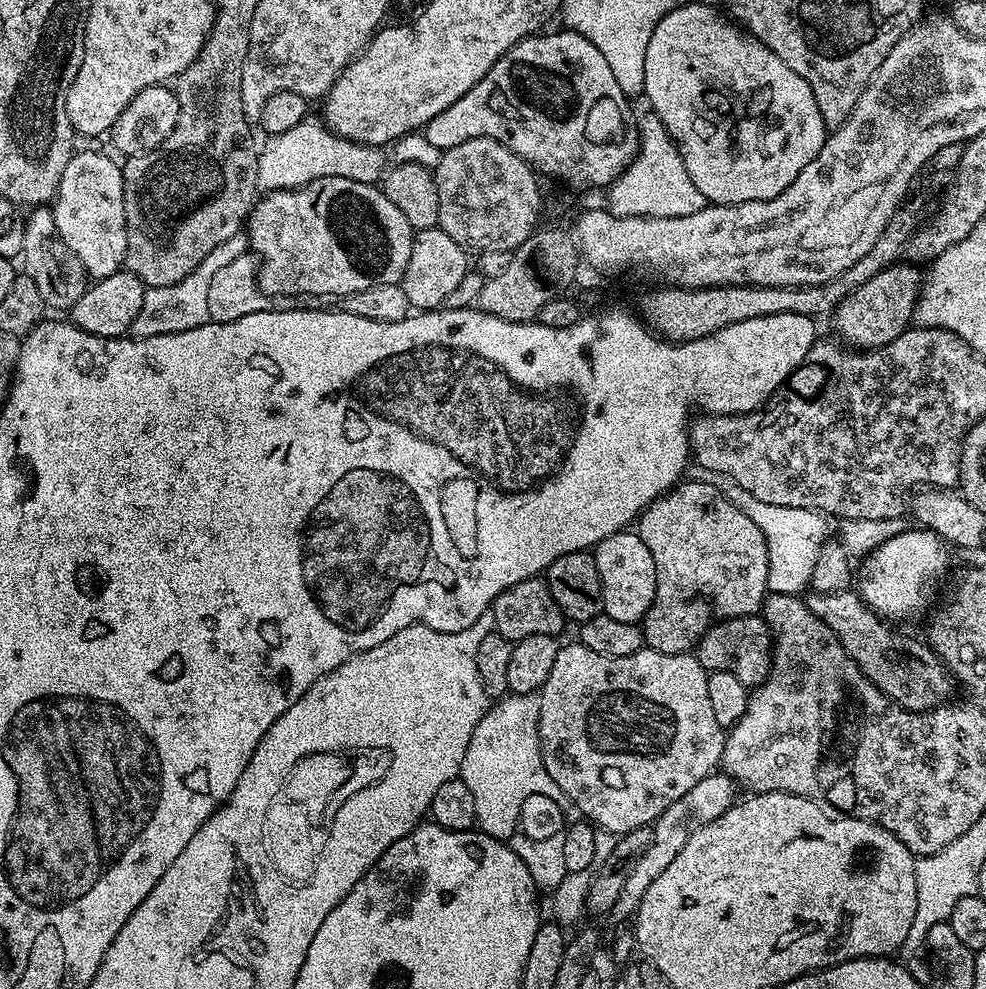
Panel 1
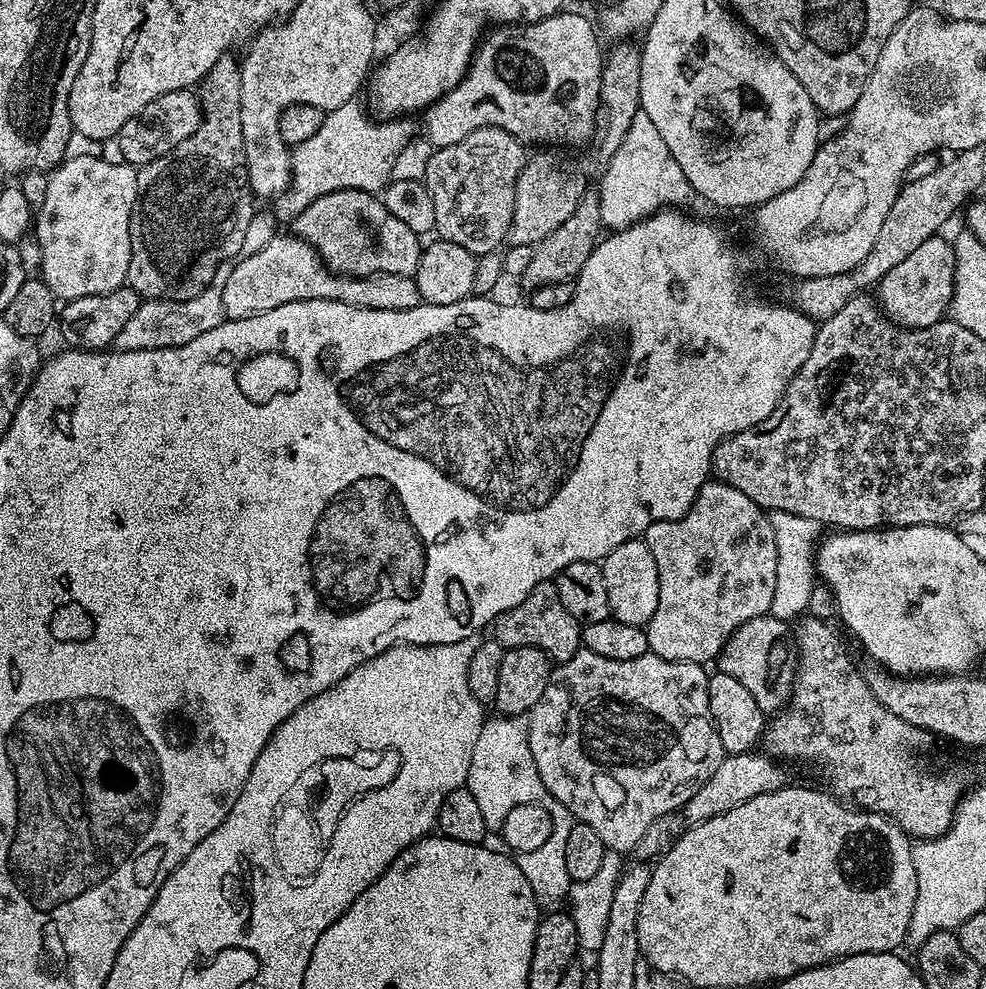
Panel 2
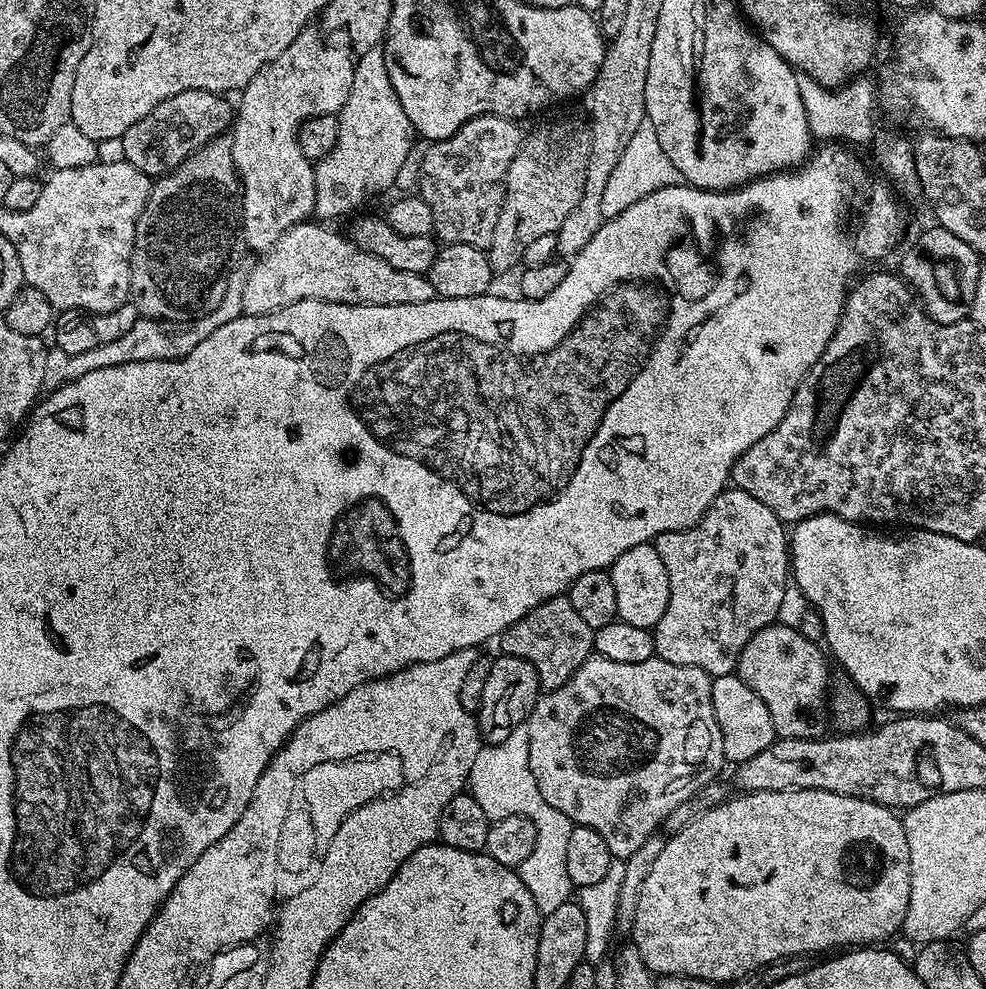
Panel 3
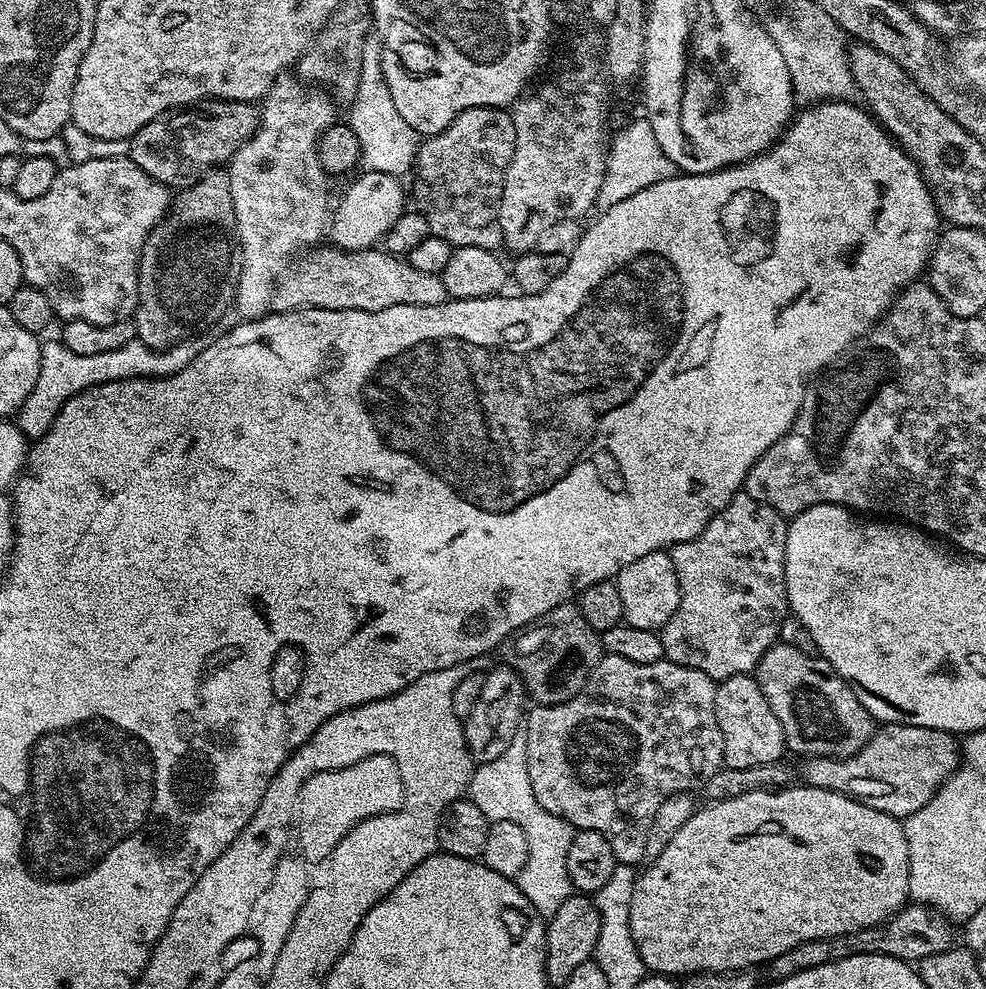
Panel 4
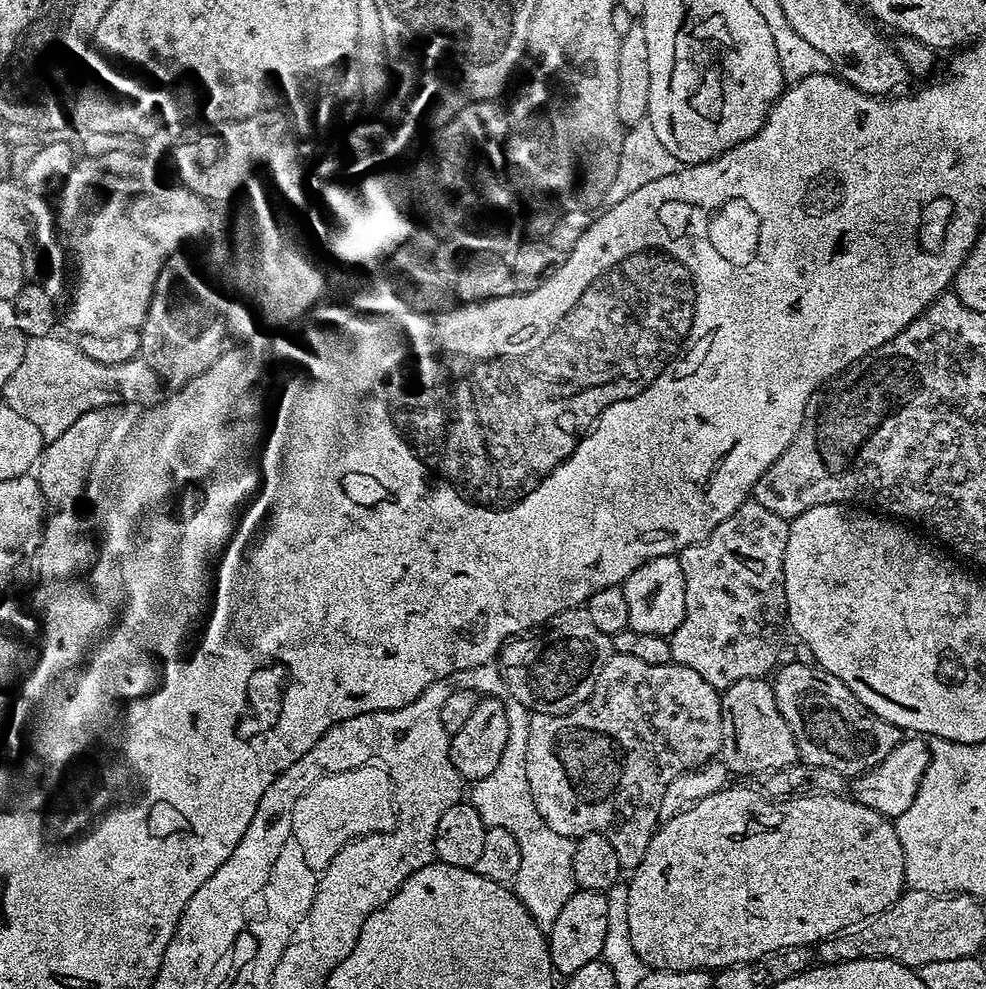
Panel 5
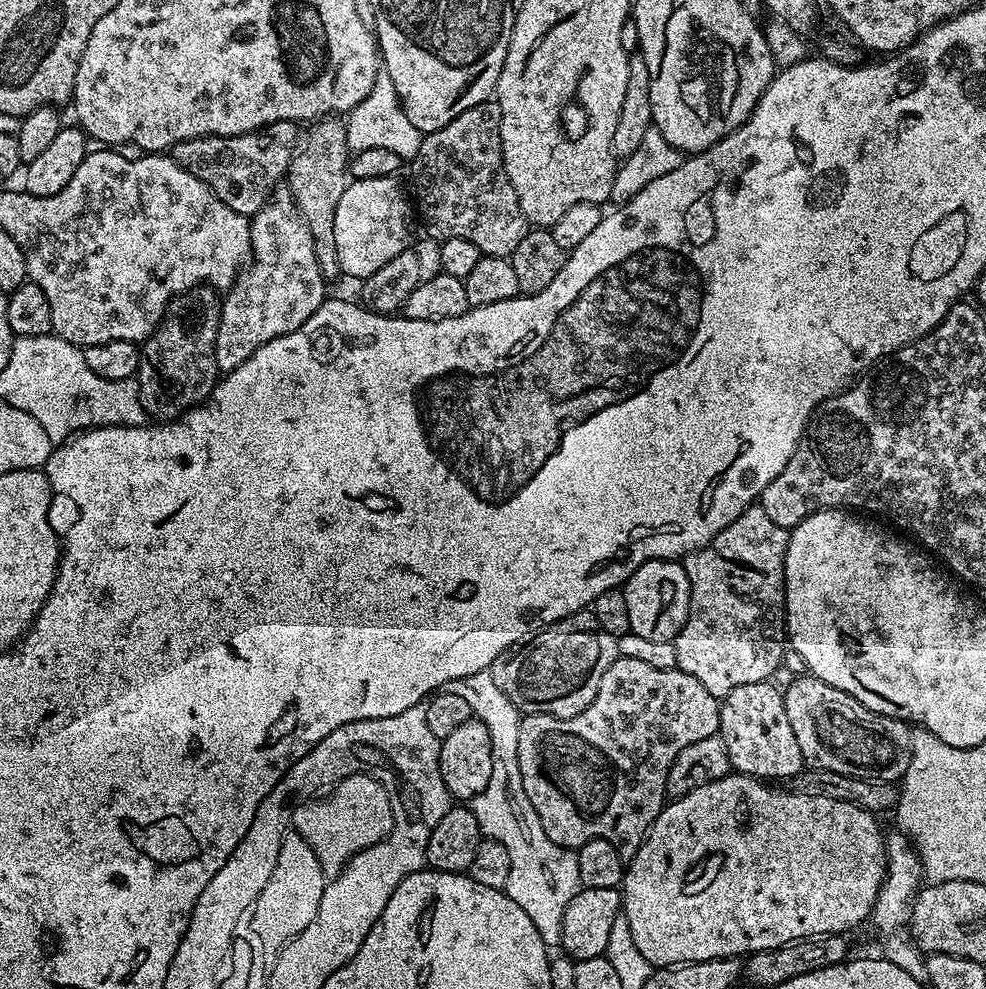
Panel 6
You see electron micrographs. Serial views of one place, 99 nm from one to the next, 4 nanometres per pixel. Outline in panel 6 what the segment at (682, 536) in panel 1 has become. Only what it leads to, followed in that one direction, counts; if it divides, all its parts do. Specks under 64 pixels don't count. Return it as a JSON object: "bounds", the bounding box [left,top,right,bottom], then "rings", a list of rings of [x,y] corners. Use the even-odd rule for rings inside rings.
{"bounds":[676,506,789,698],"rings":[[[759,506],[746,509],[741,516],[734,518],[726,530],[722,530],[704,548],[697,548],[695,552],[688,553],[683,557],[682,563],[686,570],[686,578],[690,582],[690,610],[682,630],[676,635],[676,667],[681,672],[690,674],[690,678],[698,678],[710,694],[718,698],[723,698],[730,694],[730,690],[735,690],[737,686],[750,686],[750,682],[771,681],[772,675],[781,671],[784,662],[784,650],[786,647],[786,617],[784,615],[784,563],[786,562],[786,550],[788,549],[789,529],[778,526],[778,522],[773,522],[766,515],[766,510]]]}

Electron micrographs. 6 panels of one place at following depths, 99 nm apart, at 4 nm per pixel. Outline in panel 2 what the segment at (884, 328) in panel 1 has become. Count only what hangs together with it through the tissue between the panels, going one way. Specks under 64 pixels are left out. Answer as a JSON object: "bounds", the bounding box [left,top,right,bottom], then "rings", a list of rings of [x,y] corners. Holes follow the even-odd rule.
{"bounds":[874,234,956,328],"rings":[[[937,234],[926,238],[922,246],[914,249],[900,265],[894,266],[874,289],[881,312],[902,328],[929,328],[945,319],[949,311],[954,294],[956,259],[951,243],[942,237]]]}

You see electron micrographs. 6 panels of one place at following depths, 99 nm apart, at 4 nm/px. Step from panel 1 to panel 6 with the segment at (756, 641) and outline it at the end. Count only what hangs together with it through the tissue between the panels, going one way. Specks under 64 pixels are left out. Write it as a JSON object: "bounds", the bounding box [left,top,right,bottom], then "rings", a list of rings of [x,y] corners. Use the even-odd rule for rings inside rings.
{"bounds":[783,676,912,782],"rings":[[[798,676],[791,683],[789,688],[783,689],[786,718],[790,718],[790,727],[794,729],[794,738],[798,738],[798,746],[808,768],[834,770],[834,774],[877,782],[896,782],[906,774],[912,757],[912,728],[905,721],[883,716],[862,706],[862,702],[853,696],[822,682],[817,676]]]}

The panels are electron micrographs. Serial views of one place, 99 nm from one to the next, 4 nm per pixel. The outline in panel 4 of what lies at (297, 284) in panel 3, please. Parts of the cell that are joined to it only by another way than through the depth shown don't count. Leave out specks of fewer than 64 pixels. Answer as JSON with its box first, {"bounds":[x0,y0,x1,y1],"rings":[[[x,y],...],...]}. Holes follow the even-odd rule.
{"bounds":[271,246,449,312],"rings":[[[316,246],[305,251],[295,261],[296,268],[294,264],[280,277],[272,293],[271,307],[275,311],[325,308],[377,312],[390,306],[438,306],[449,299],[440,275],[415,269],[403,256],[393,256],[379,247],[363,248],[357,252],[347,252],[345,248],[335,246],[324,247]]]}

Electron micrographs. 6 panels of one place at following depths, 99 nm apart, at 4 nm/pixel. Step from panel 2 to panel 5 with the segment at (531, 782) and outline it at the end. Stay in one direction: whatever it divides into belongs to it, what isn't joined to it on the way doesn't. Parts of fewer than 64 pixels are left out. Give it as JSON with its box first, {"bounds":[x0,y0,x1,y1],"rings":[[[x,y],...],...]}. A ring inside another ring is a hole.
{"bounds":[470,698,577,930],"rings":[[[508,698],[504,700],[504,709],[506,722],[510,724],[506,750],[502,750],[502,758],[498,758],[498,766],[494,766],[493,772],[471,785],[470,802],[488,827],[505,828],[514,834],[518,850],[522,850],[522,866],[518,866],[514,881],[515,894],[522,906],[526,906],[536,925],[547,930],[552,927],[554,918],[558,918],[558,910],[562,910],[566,898],[577,891],[572,873],[576,840],[558,834],[558,830],[550,830],[534,806],[530,782],[526,782],[526,738],[530,738],[528,708],[522,706],[522,702]]]}

